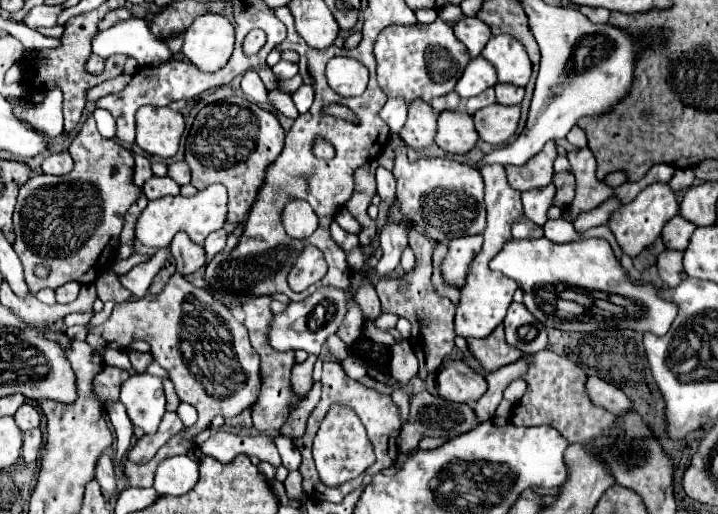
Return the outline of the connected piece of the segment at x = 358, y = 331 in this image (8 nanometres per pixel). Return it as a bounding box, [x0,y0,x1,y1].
[337,296,363,344]

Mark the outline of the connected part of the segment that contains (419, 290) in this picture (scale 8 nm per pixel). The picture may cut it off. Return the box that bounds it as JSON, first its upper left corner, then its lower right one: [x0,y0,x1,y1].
[375,200,455,378]

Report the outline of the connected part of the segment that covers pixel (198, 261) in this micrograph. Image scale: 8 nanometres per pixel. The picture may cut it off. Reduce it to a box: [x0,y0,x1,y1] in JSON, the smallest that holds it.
[171,232,205,274]

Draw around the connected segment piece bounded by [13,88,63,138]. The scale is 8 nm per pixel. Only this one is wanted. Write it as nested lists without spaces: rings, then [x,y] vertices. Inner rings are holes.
[[[53,88],[47,92],[45,100],[41,104],[19,104],[19,106],[13,106],[15,108],[15,114],[39,128],[41,132],[45,132],[45,136],[51,136],[51,138],[57,138],[61,132],[63,132],[63,94],[59,88]]]

